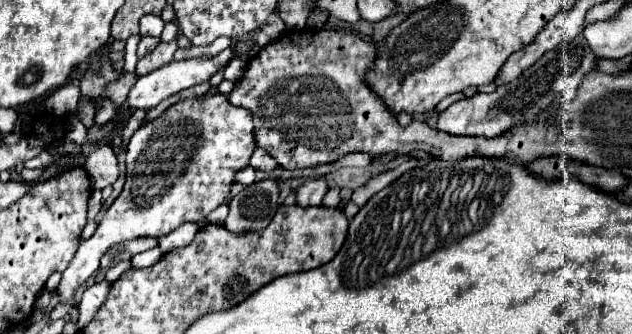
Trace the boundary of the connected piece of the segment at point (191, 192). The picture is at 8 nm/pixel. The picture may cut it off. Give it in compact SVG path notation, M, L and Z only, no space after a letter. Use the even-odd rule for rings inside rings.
M223 93L181 99L145 127L139 127L127 145L125 187L105 211L93 237L81 243L63 271L55 291L57 303L79 305L75 291L97 273L99 261L111 245L137 237L157 239L181 223L205 219L229 197L235 175L249 165L255 147L251 111L229 105L229 95Z

